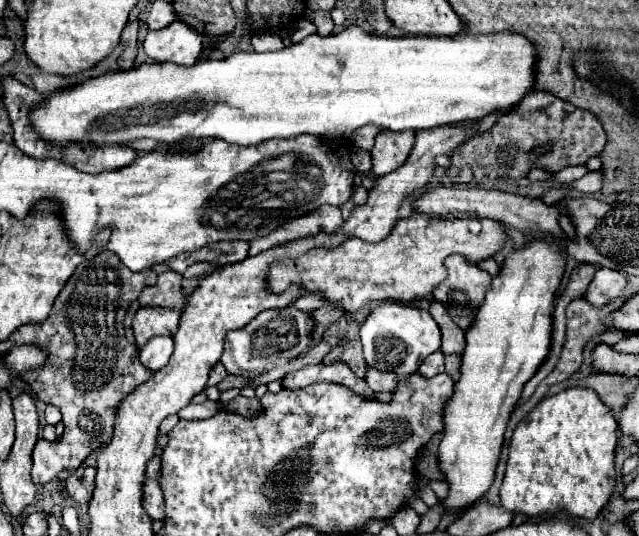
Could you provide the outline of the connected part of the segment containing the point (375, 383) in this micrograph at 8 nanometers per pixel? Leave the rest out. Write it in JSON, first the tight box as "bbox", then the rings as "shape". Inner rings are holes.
{"bbox":[364,368,398,392],"shape":[[[368,368],[368,376],[364,380],[374,392],[396,392],[396,384],[398,384],[392,372],[380,372],[374,368]]]}

